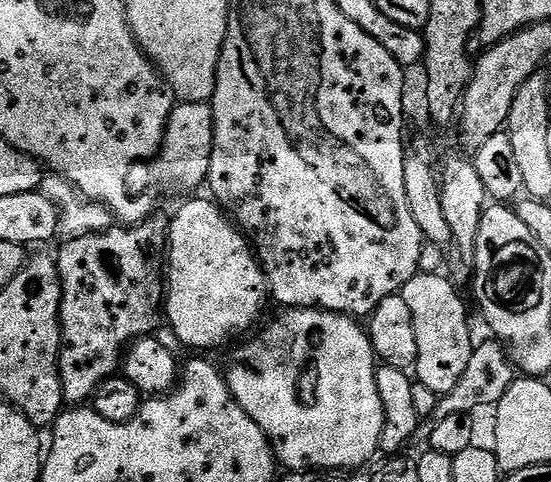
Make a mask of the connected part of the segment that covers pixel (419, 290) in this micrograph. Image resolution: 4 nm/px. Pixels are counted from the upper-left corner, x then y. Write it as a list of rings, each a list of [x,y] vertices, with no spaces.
[[[419,274],[413,276],[401,290],[408,310],[414,315],[416,326],[417,383],[423,384],[437,394],[445,394],[460,382],[468,358],[472,358],[476,340],[470,337],[470,320],[466,317],[466,304],[462,296],[445,280],[442,274]]]

